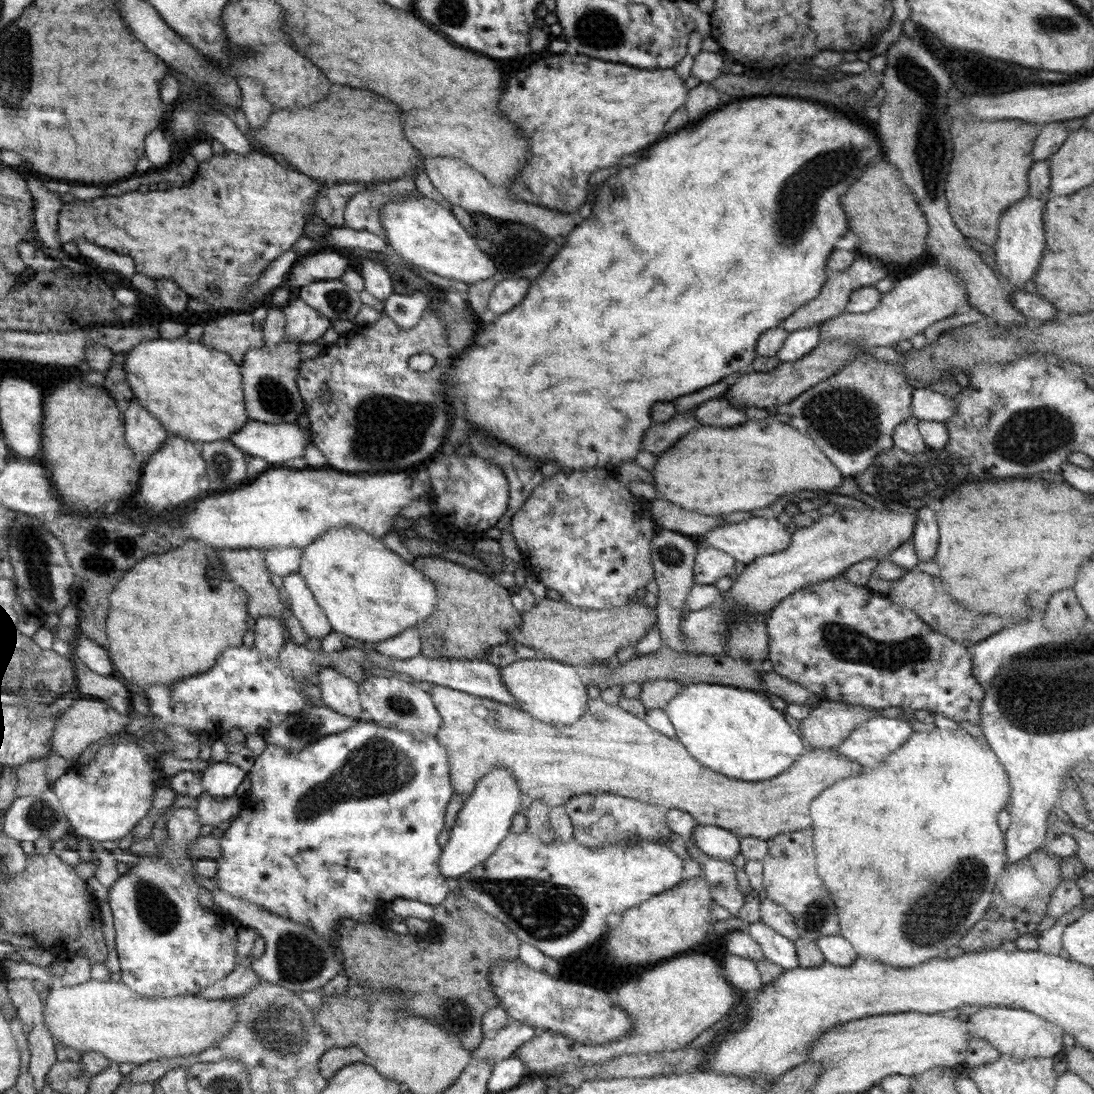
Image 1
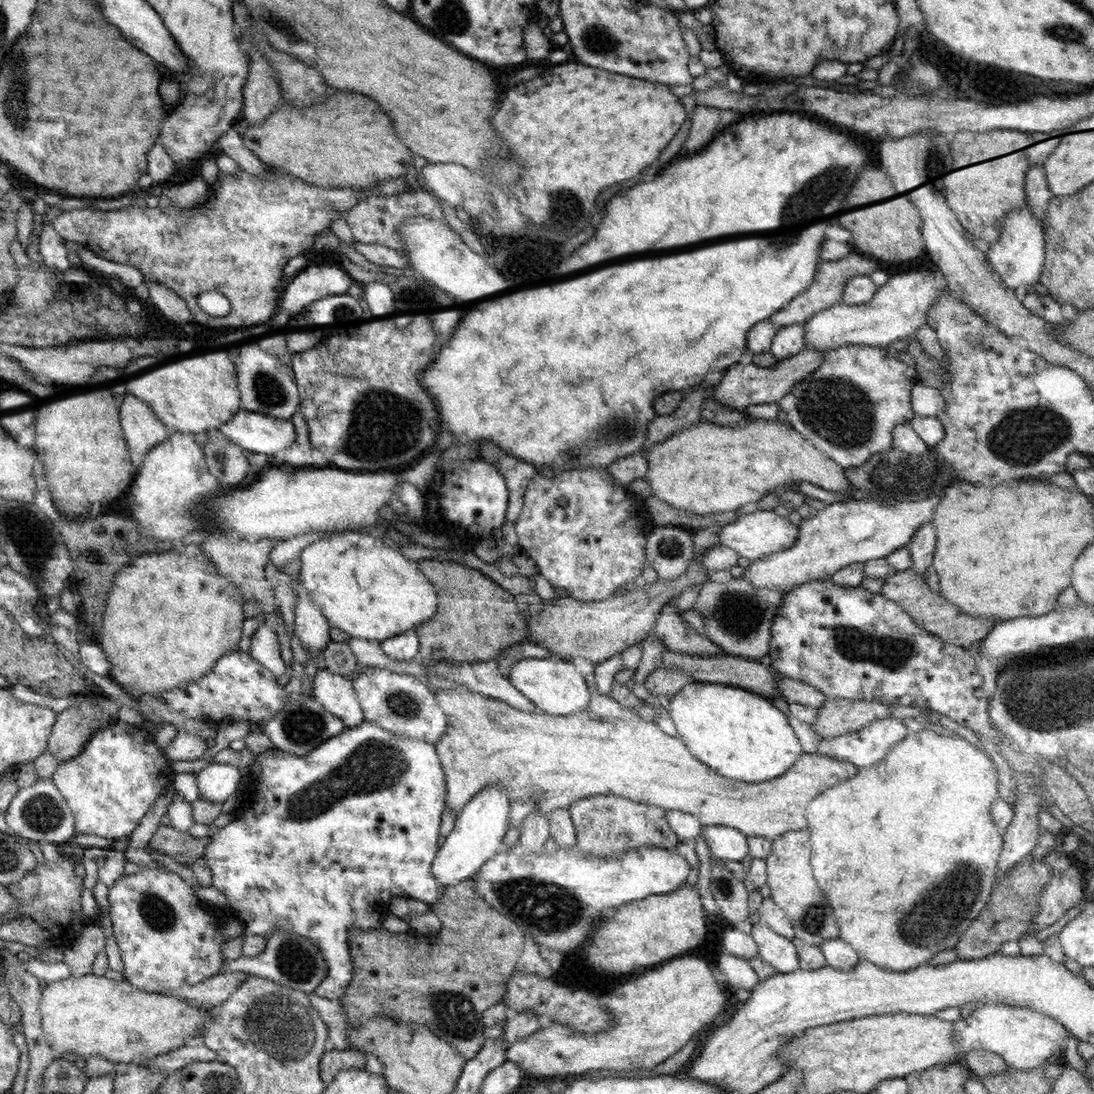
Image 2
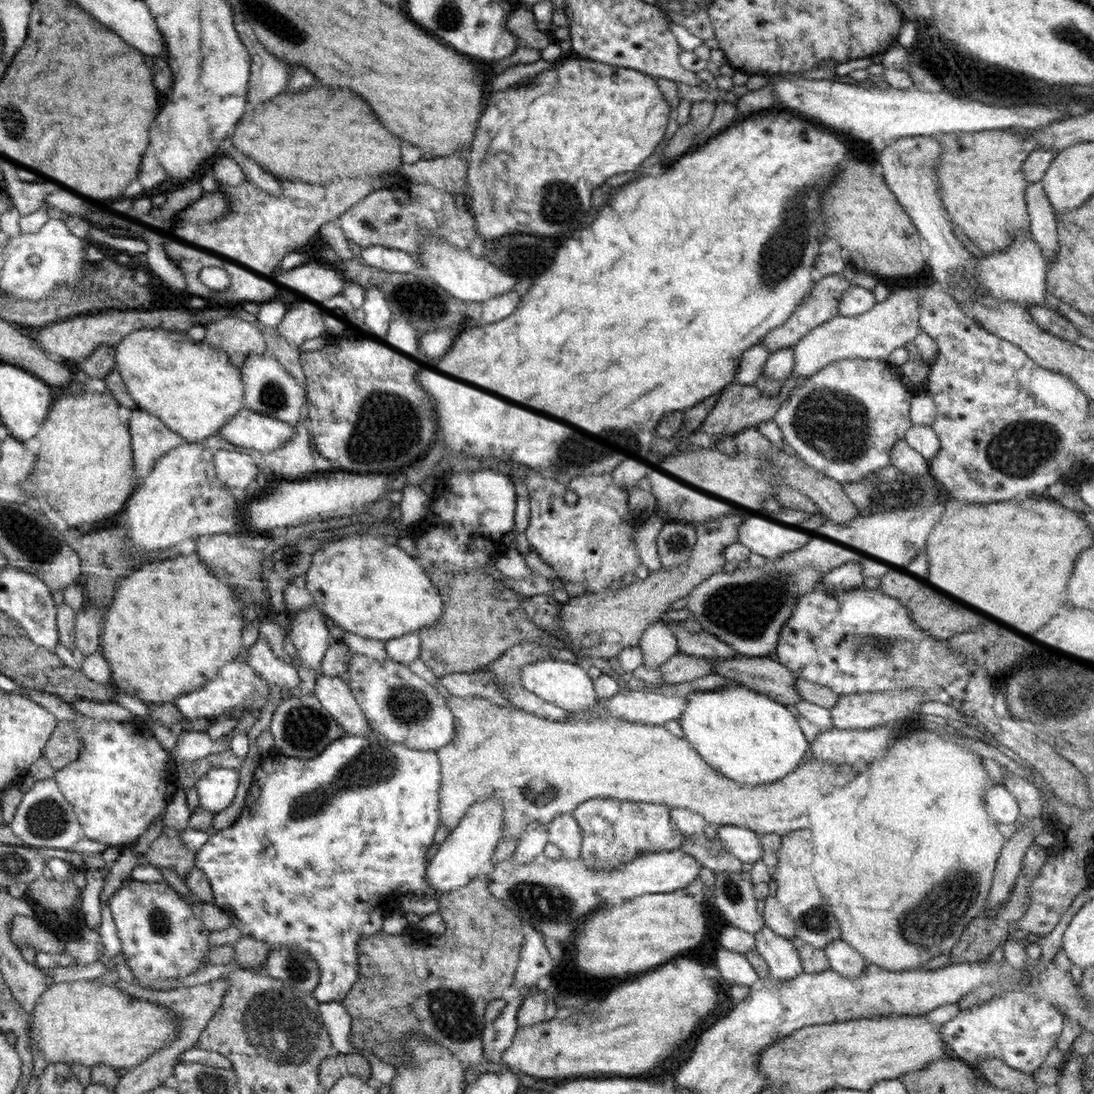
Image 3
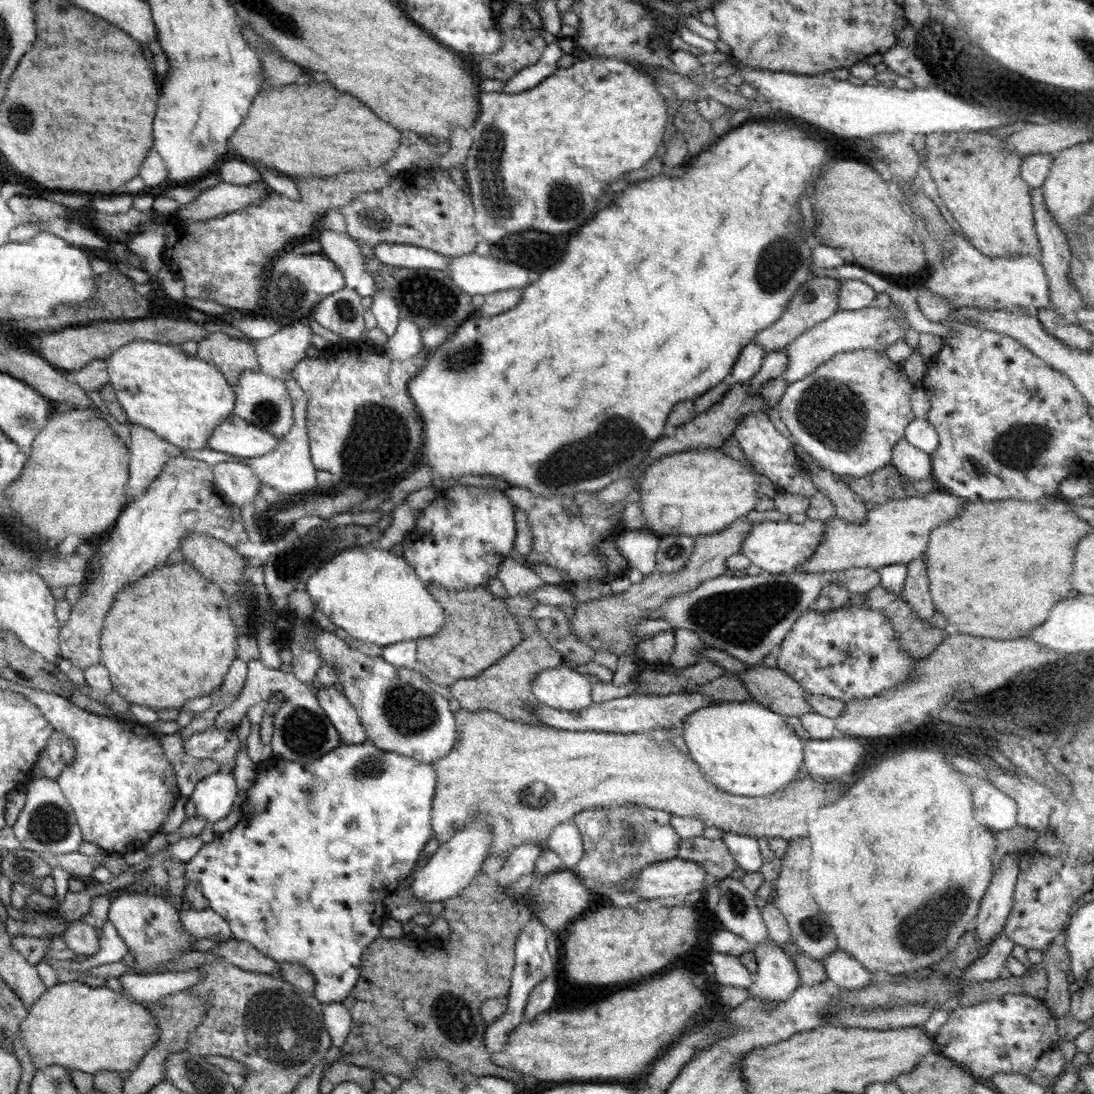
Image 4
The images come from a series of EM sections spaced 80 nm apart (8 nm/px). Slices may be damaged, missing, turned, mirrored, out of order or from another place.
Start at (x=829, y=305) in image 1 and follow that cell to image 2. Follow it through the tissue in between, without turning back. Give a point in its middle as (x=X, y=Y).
(x=828, y=287)

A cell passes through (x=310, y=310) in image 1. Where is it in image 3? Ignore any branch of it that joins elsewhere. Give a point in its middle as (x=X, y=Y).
(x=304, y=321)

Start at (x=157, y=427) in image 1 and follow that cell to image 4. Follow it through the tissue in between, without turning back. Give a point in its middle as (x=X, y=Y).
(x=149, y=453)

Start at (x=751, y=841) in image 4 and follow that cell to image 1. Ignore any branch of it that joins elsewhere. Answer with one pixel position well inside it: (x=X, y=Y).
(x=716, y=842)

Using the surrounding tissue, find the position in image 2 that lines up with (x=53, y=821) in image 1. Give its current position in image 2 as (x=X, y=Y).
(x=52, y=816)

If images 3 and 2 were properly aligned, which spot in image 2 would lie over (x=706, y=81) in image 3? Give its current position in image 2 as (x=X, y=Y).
(x=710, y=90)

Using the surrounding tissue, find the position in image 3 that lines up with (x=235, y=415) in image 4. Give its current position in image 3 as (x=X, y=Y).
(x=239, y=406)

